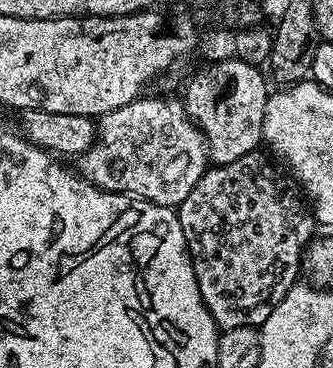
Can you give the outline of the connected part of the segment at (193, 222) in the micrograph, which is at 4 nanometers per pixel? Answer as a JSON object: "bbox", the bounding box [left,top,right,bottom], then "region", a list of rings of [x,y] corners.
{"bbox":[176,150,316,330],"region":[[[255,150],[244,154],[244,158],[236,158],[236,162],[207,167],[206,173],[200,178],[200,182],[196,182],[192,194],[188,194],[188,198],[184,198],[184,202],[177,205],[176,208],[180,230],[184,230],[186,248],[190,251],[190,261],[194,263],[194,273],[196,274],[196,282],[200,286],[202,303],[205,304],[206,309],[212,314],[214,323],[222,330],[234,327],[248,327],[250,325],[260,326],[263,324],[268,318],[268,314],[272,314],[274,307],[282,301],[284,294],[288,294],[288,290],[295,287],[297,280],[294,279],[297,278],[298,272],[300,276],[300,265],[304,260],[304,249],[310,244],[316,232],[314,231],[314,228],[316,229],[316,221],[311,209],[304,203],[303,197],[297,191],[294,193],[286,185],[285,178],[270,165],[271,157],[269,155],[266,155],[267,157],[261,156],[260,153],[261,151]]]}

